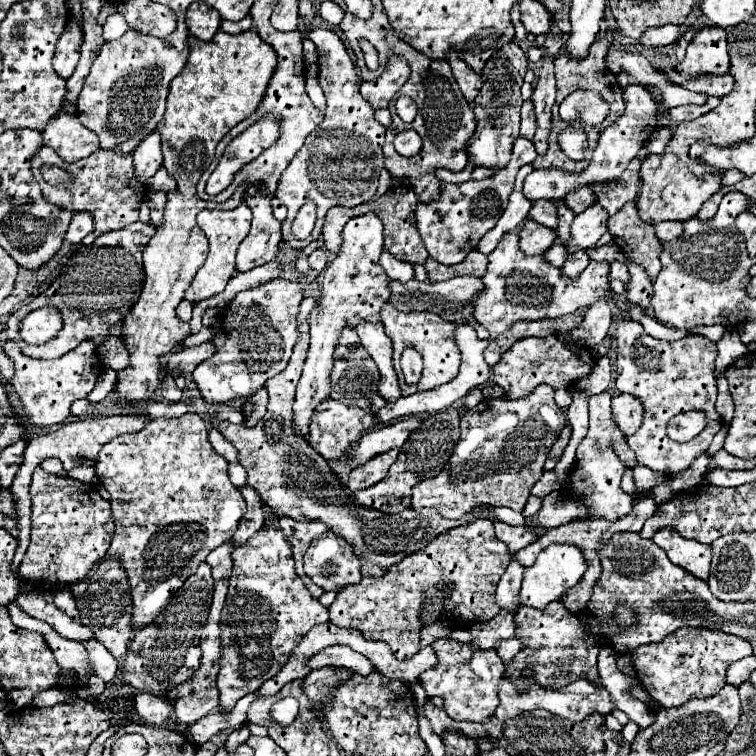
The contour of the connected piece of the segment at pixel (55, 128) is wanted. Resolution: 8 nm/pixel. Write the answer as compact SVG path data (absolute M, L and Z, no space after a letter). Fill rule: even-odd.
M55 114L45 126L43 144L51 146L65 162L77 162L99 148L99 138L87 130L75 114Z

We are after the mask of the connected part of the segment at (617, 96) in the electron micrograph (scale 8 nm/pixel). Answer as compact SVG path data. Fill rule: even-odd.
M599 38L593 46L591 46L591 52L589 52L589 56L585 58L585 60L571 60L567 54L561 54L557 60L555 60L555 74L563 74L565 78L561 80L559 78L559 82L563 82L563 84L567 84L567 76L571 76L571 86L561 86L559 84L559 90L557 90L557 102L561 102L565 96L569 96L573 90L577 90L577 88L583 88L583 90L595 90L595 92L601 92L601 96L605 98L605 102L611 106L611 112L609 112L609 116L607 116L607 120L605 120L605 126L603 124L599 124L599 126L587 126L585 128L585 132L587 132L587 136L589 136L589 150L593 150L595 148L595 142L597 142L597 138L599 138L599 134L609 126L609 124L613 124L623 112L625 112L625 102L623 102L623 96L621 96L621 86L617 84L617 76L613 74L613 72L609 72L607 70L607 66L605 66L605 54L607 54L607 48L609 48L609 42L607 40L603 40L603 38Z

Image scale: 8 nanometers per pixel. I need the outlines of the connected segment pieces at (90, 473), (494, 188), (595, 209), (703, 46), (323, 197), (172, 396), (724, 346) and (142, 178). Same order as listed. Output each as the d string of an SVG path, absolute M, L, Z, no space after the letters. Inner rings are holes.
M79 466L79 468L73 468L69 472L69 476L75 478L75 480L91 484L91 482L95 482L95 468L91 468L91 466Z
M517 138L513 152L511 152L511 162L503 170L499 170L493 178L479 180L479 182L469 180L463 184L443 184L441 200L429 202L429 204L419 204L415 218L417 218L417 228L421 232L421 238L427 246L429 256L445 266L463 262L463 258L471 250L477 248L479 240L501 218L501 214L509 202L509 194L513 192L517 170L525 164L531 164L535 160L535 156L537 156L537 152L535 152L533 142L525 140L525 138Z
M593 204L585 212L577 214L571 224L569 240L561 242L563 246L567 246L567 254L593 248L595 242L607 232L607 218L609 218L607 210L599 204Z
M701 28L691 40L691 46L687 46L685 60L679 62L675 70L689 78L701 74L727 74L727 32L723 28Z
M313 28L307 32L307 36L315 42L319 52L317 80L323 86L327 98L327 110L323 122L307 136L301 150L285 168L277 186L277 198L287 206L289 212L287 220L283 222L283 240L287 246L295 250L305 248L309 242L319 238L321 224L329 208L333 206L353 208L373 198L377 190L379 172L383 170L381 146L385 142L385 126L381 126L375 120L373 116L375 110L359 94L359 80L357 80L355 66L339 36L333 30L325 30L325 28ZM309 198L313 198L313 204L317 206L316 223L309 238L297 240L291 232L291 226L299 208Z
M165 376L165 378L163 378L163 384L161 384L161 390L163 390L163 398L165 398L167 402L179 402L179 400L181 400L181 390L177 388L175 378Z
M735 328L725 330L725 334L723 334L723 338L717 342L717 346L719 346L719 356L717 356L717 362L715 362L715 366L717 366L715 372L717 372L717 374L719 374L723 368L731 366L731 362L735 362L739 356L743 356L743 354L747 352L747 346L741 342L739 332L737 332Z
M159 132L149 134L135 150L133 154L133 166L135 166L135 178L139 178L139 186L147 192L149 178L161 168L163 156L161 156L161 138Z

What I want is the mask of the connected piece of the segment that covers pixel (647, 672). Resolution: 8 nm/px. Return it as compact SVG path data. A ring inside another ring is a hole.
M679 628L659 644L645 644L631 652L633 666L643 688L665 708L683 706L691 698L711 698L725 686L725 670L731 662L751 656L751 644L739 636L707 628Z

